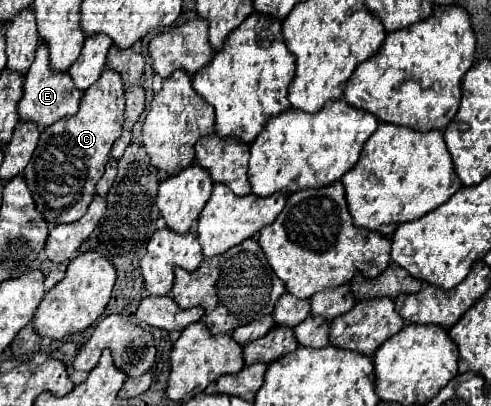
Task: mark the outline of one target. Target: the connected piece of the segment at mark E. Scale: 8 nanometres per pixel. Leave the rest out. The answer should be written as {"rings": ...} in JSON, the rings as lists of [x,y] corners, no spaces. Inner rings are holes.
{"rings":[[[39,43],[37,47],[37,55],[35,61],[31,65],[31,69],[25,75],[25,83],[23,83],[23,97],[19,101],[19,115],[23,121],[35,121],[41,127],[49,127],[55,123],[55,119],[67,117],[67,115],[75,115],[79,109],[79,99],[81,99],[81,91],[77,91],[77,87],[73,85],[73,79],[67,71],[51,71],[51,59],[49,59],[49,51],[45,43]]]}

